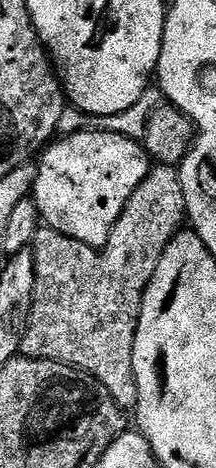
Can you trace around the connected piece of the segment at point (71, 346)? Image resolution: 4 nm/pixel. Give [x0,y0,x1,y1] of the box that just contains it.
[22,165,185,412]

